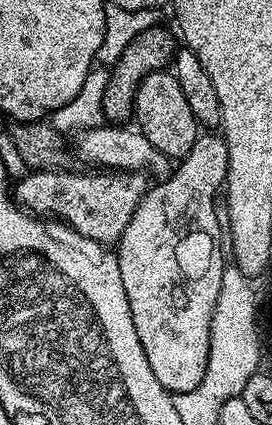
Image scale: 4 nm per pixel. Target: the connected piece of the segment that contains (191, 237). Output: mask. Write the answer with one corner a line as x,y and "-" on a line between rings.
202,134
198,141
188,150
188,154
183,156
180,163
166,180
159,180
151,183
146,192
142,195
142,201
136,206
128,226
124,226
124,234
118,239
116,245
116,255
120,266
120,279
124,281
124,290
128,298
128,310
132,310
132,326
136,326
136,338
140,338
140,346
144,346
144,354
148,358
148,366
152,366
152,374
156,374
160,386
164,386
166,391
173,394
175,392
187,392
196,390
200,386
200,378
204,378
204,370
208,366
208,346
210,345
210,327
212,326
212,314
214,313
214,303
220,294
220,282
222,281
222,244
224,248
224,228
218,225
220,212
214,209
214,195
219,195
223,187
226,171
228,170
228,146
226,139
220,134

